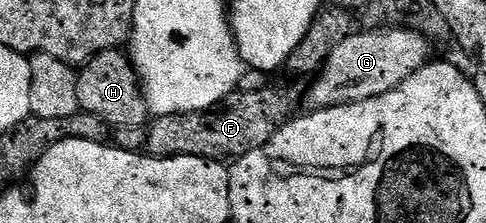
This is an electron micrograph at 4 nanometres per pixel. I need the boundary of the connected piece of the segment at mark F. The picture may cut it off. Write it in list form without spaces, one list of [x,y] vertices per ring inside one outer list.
[[[295,83],[289,84],[288,87],[243,90],[236,89],[232,95],[204,111],[158,116],[146,132],[148,133],[146,150],[157,159],[176,159],[188,155],[208,159],[210,163],[226,164],[227,159],[242,161],[245,153],[261,149],[261,145],[268,143],[285,124],[296,118],[300,110],[299,102],[302,99],[304,102],[305,99],[304,88],[302,91]]]

